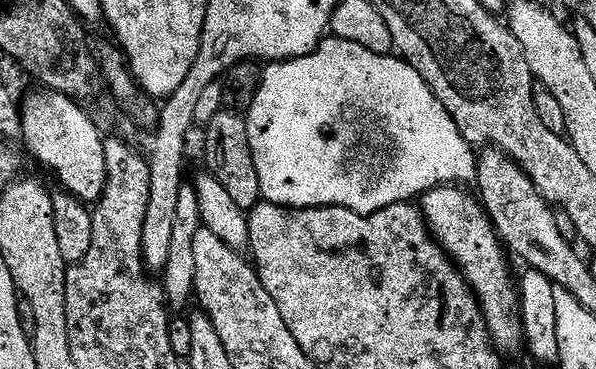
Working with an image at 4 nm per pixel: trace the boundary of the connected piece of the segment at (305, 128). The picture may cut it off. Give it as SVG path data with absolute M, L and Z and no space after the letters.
M330 38L320 44L317 51L302 56L299 60L267 63L262 73L262 84L258 87L256 98L249 112L245 113L245 118L248 126L248 142L252 146L256 162L256 174L260 174L262 200L267 204L278 204L282 208L347 208L359 212L362 216L370 217L374 212L384 210L393 204L405 204L415 198L421 198L433 188L470 186L478 179L479 157L474 156L475 149L466 141L464 134L460 134L452 114L444 110L440 98L432 94L428 82L424 82L418 71L397 55L372 54L372 50L356 46L356 42Z

